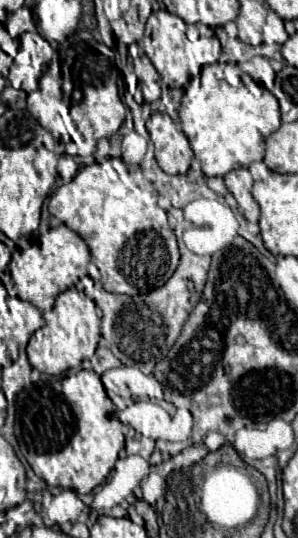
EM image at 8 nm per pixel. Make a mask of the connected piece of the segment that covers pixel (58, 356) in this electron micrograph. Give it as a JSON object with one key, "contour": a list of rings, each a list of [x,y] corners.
{"contour":[[[76,288],[64,290],[56,298],[54,308],[44,312],[44,320],[46,320],[46,326],[33,334],[26,348],[28,360],[33,368],[41,373],[50,374],[50,376],[61,376],[68,368],[80,366],[82,360],[86,360],[86,358],[90,358],[94,354],[100,340],[101,320],[99,315],[96,314],[96,304],[84,292],[78,292]]]}

